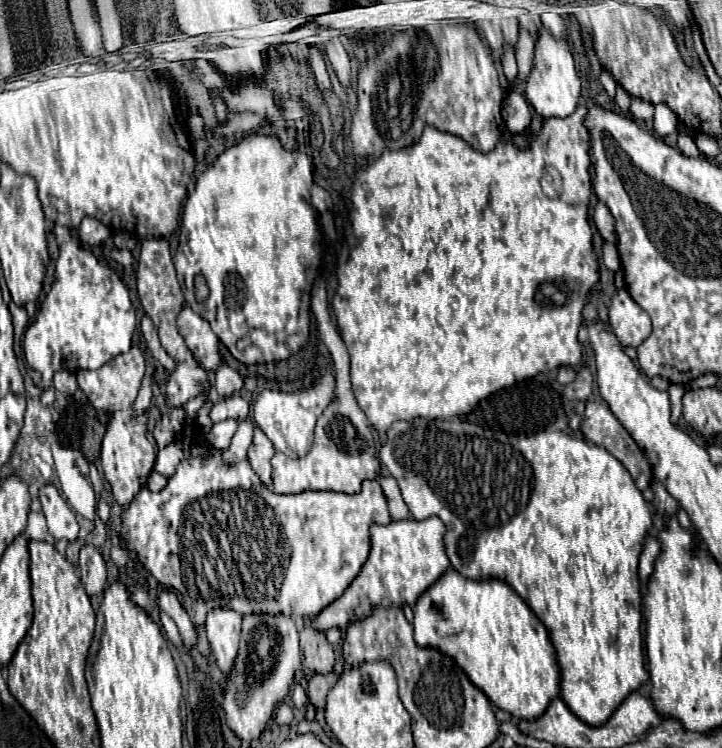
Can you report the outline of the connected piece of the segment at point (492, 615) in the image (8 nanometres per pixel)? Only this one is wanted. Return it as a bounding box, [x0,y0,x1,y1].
[413,568,561,720]

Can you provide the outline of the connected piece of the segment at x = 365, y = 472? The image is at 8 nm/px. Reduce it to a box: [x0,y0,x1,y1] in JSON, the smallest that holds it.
[271,275,379,494]

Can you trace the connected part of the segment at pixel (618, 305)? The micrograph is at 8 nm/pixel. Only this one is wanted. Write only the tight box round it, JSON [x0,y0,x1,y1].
[609,290,651,348]

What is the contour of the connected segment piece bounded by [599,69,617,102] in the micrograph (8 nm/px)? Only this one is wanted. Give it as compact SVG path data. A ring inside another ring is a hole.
M602 69L599 81L614 102L617 82L614 80L612 75L605 69Z

